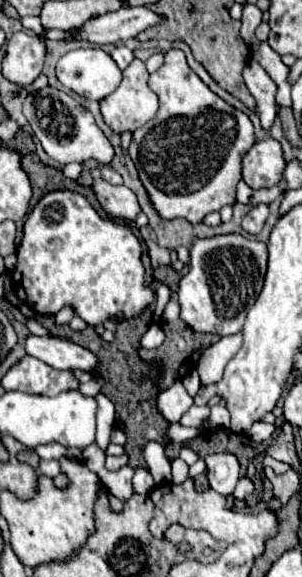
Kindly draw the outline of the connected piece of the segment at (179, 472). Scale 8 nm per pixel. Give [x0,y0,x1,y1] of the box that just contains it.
[171,459,189,485]

